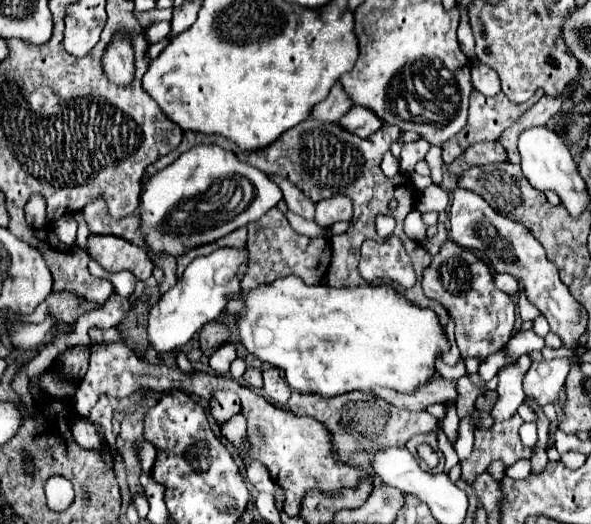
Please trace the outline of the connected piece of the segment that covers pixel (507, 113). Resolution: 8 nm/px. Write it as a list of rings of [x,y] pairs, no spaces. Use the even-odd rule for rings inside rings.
[[[473,91],[471,93],[471,105],[469,105],[469,121],[465,125],[463,131],[459,131],[451,141],[447,141],[447,145],[443,145],[443,161],[445,163],[451,163],[455,161],[467,147],[475,145],[475,143],[481,143],[481,141],[497,141],[501,137],[501,133],[521,115],[525,113],[543,93],[535,93],[531,97],[531,101],[527,103],[516,104],[510,101],[503,93],[497,93],[493,97],[485,97],[481,95],[479,91]]]

